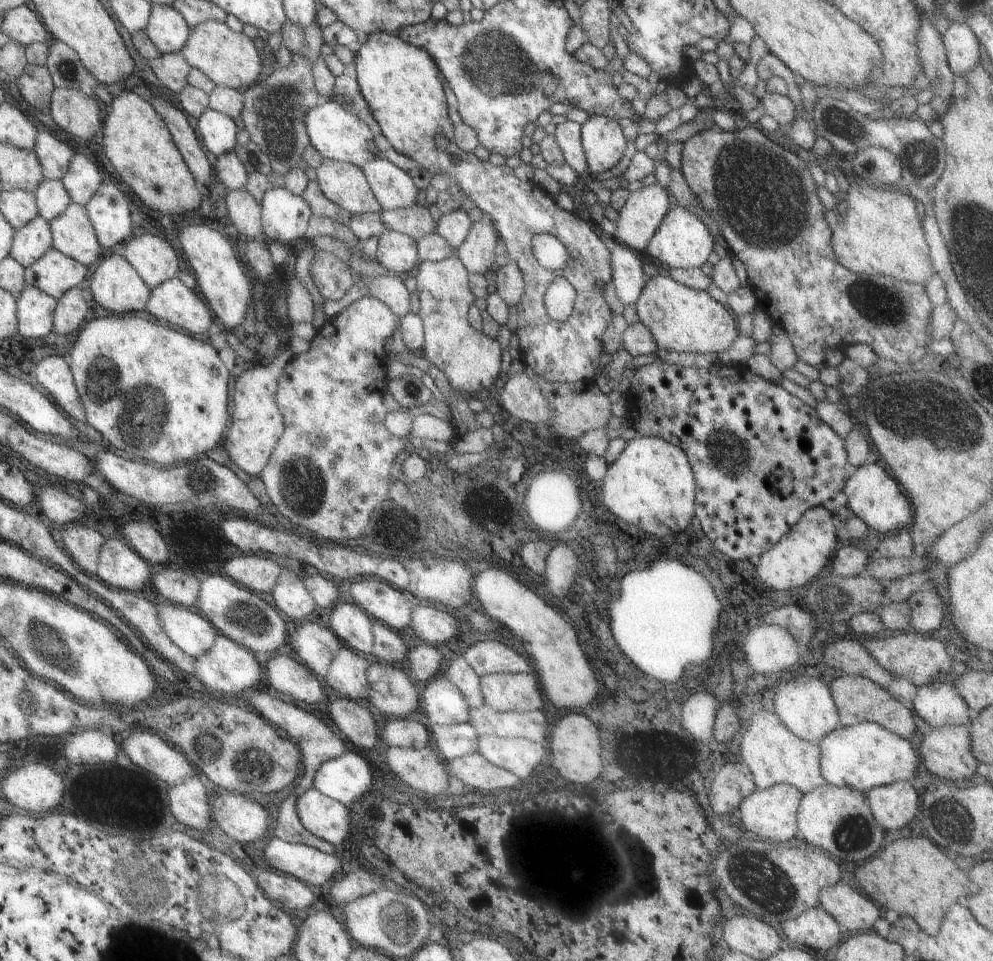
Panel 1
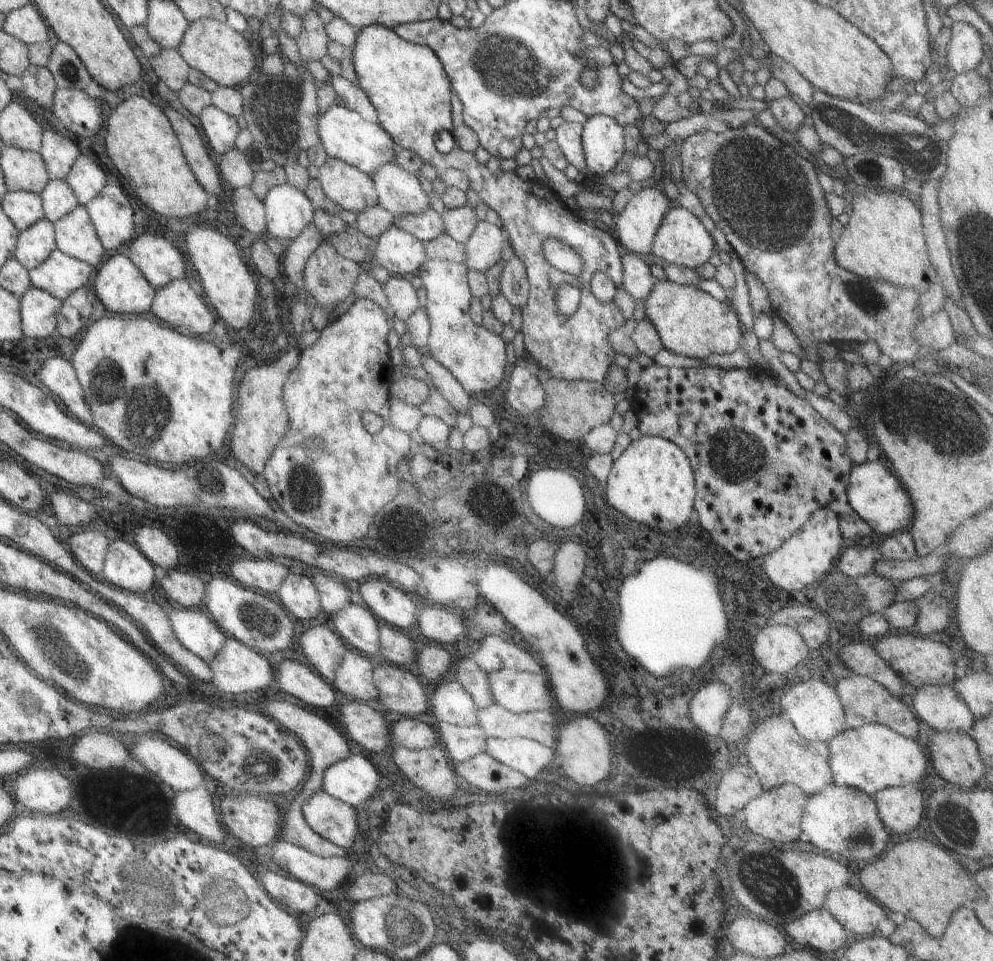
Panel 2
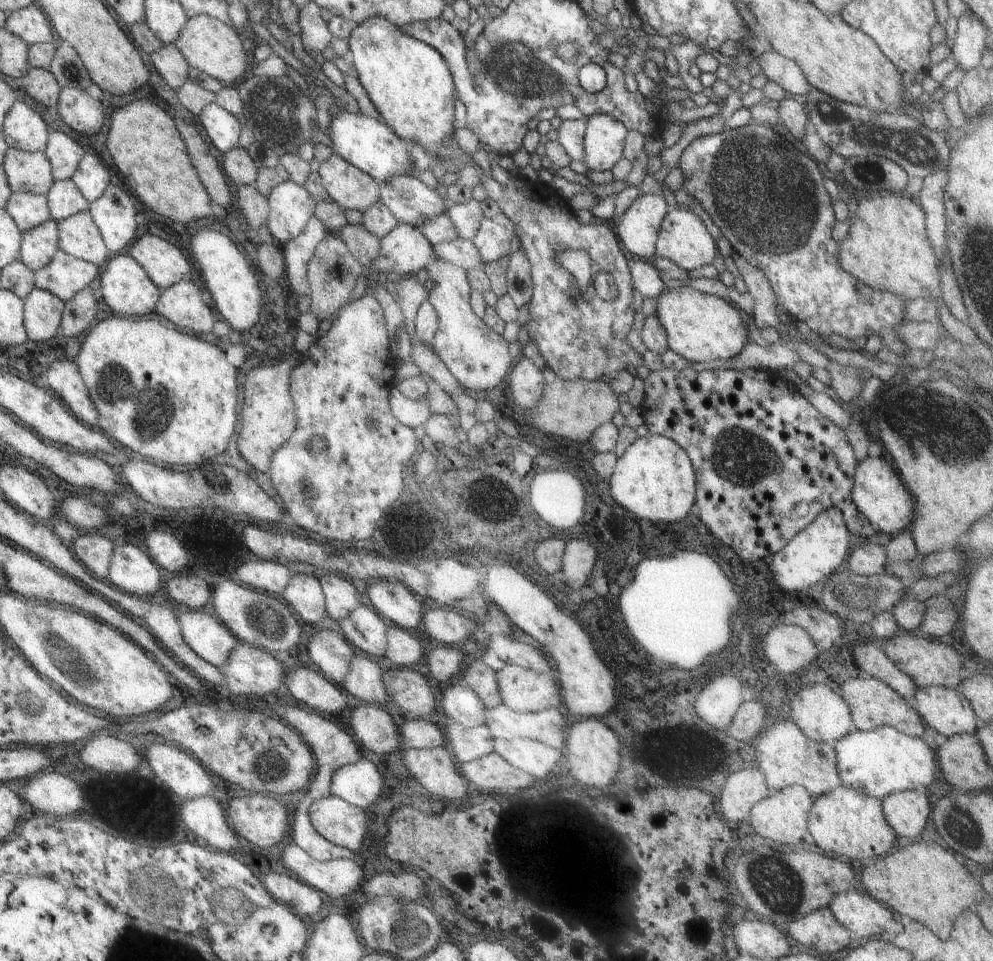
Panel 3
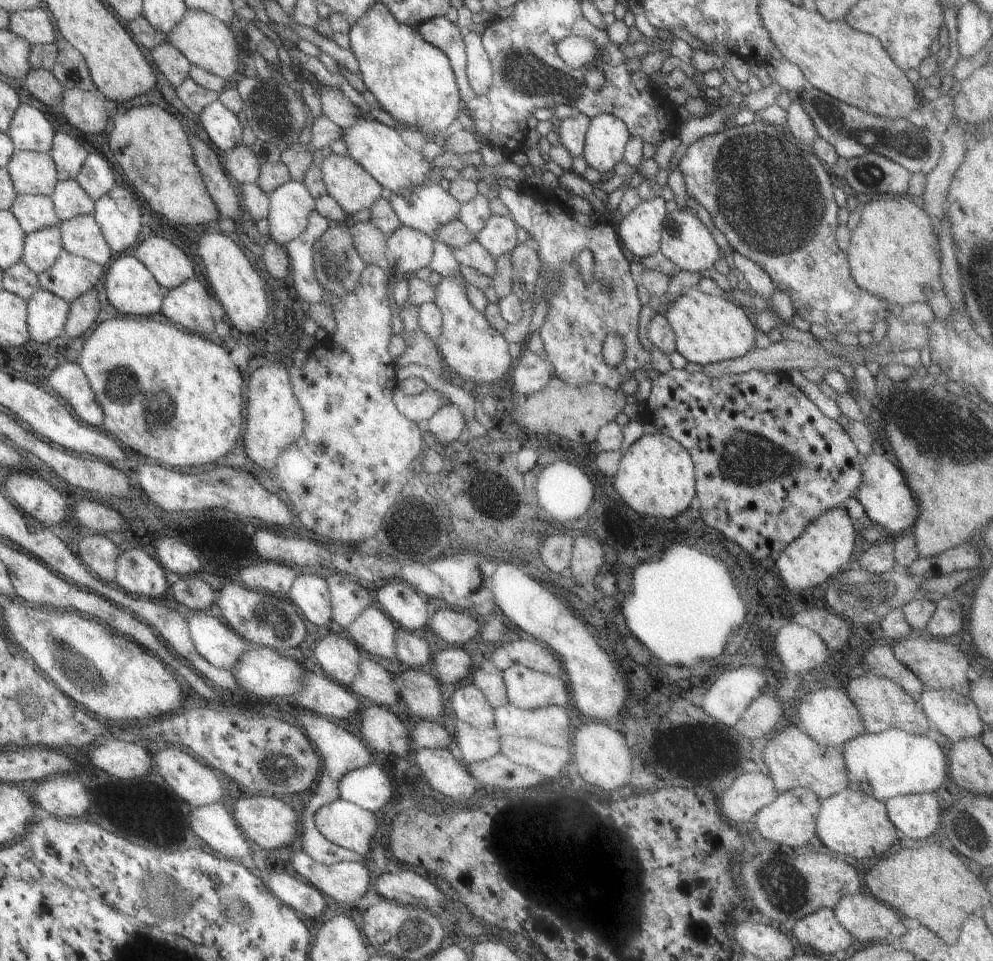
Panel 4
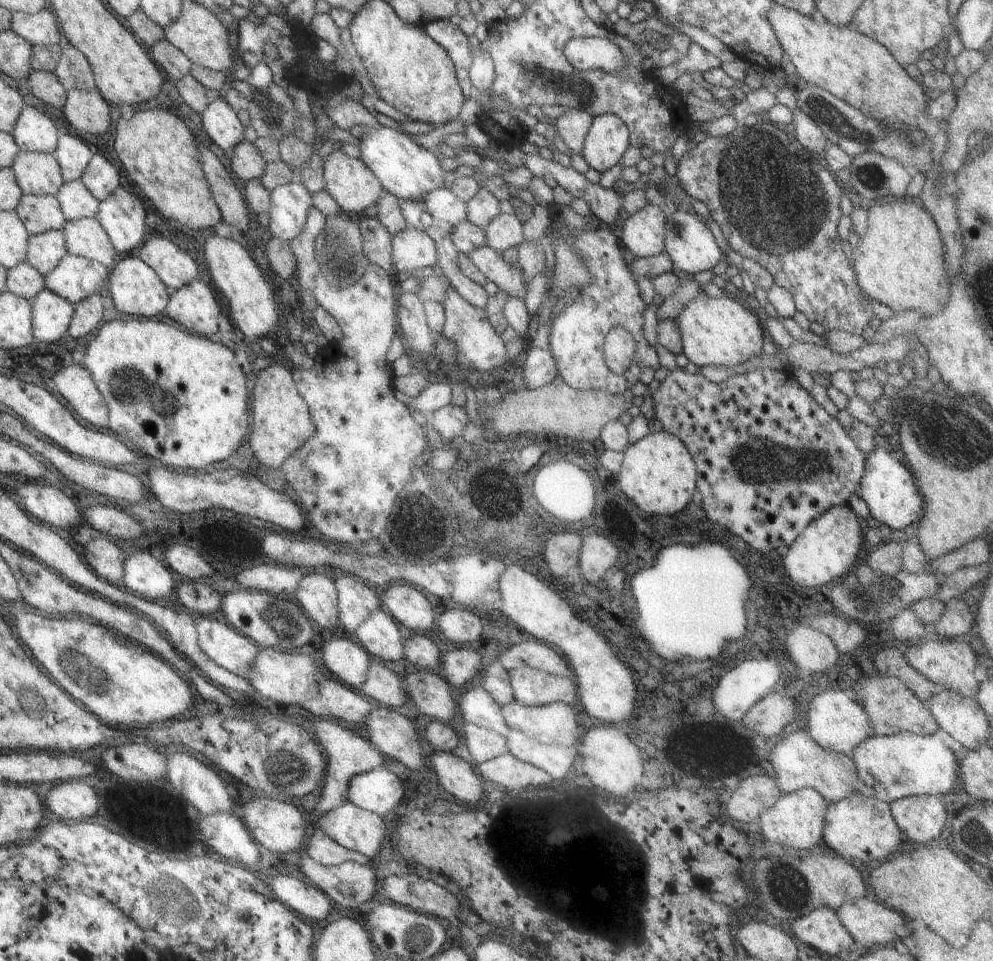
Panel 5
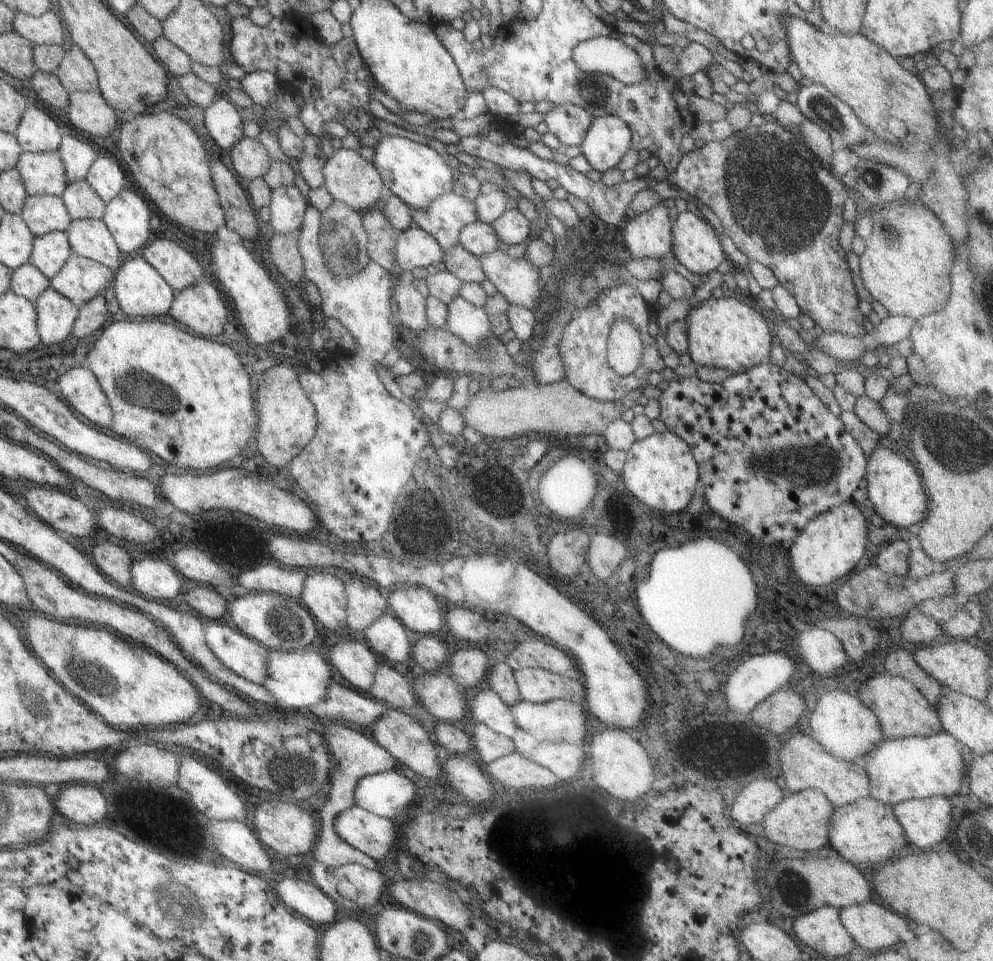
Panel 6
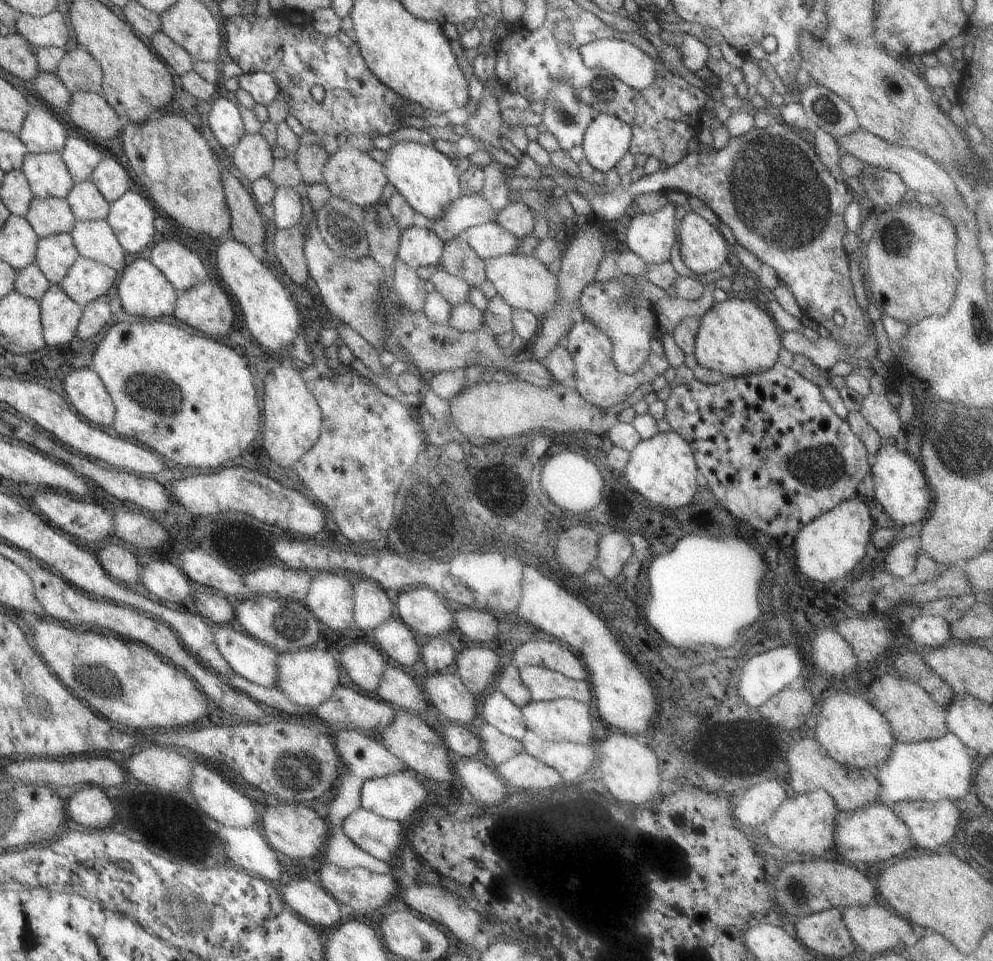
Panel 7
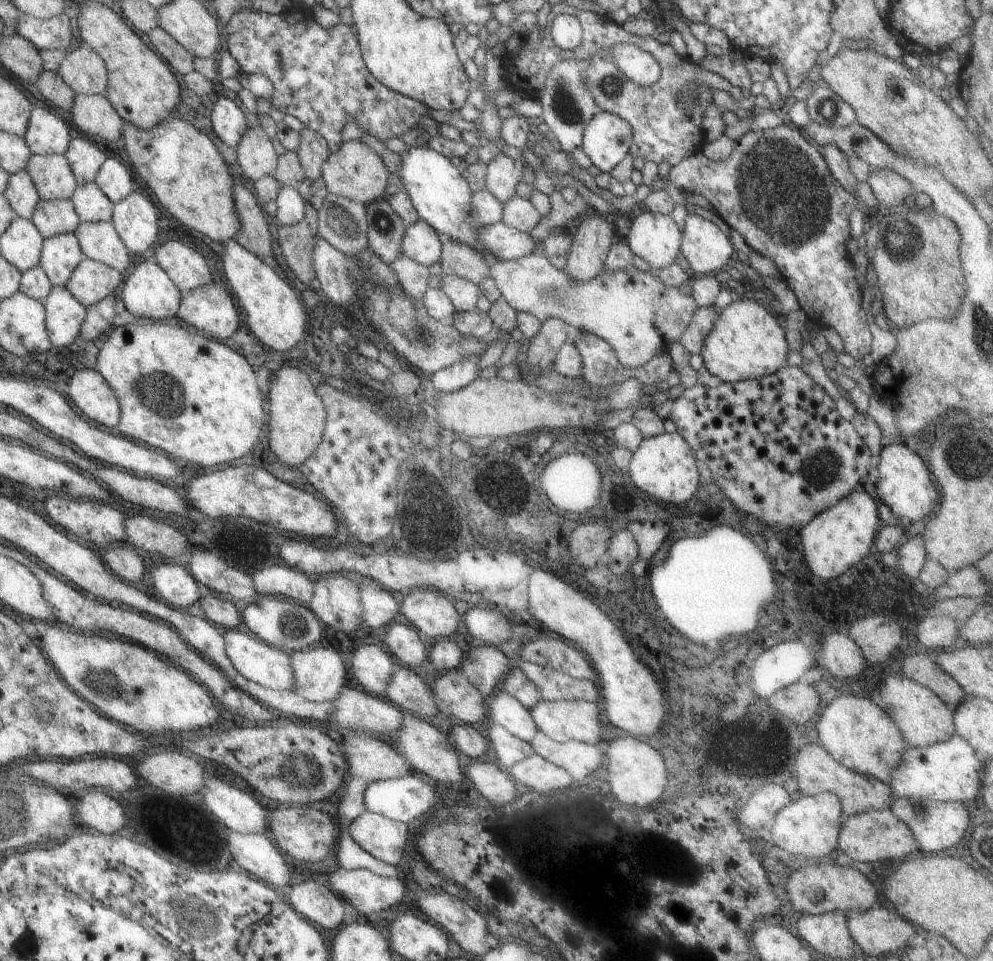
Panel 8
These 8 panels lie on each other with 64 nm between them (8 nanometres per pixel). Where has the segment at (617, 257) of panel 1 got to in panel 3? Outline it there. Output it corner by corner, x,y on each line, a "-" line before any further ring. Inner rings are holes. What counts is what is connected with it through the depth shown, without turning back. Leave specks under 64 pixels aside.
633,258
633,260
627,261
626,265
634,292
639,292
644,299
656,297
666,287
661,281
659,273
647,260

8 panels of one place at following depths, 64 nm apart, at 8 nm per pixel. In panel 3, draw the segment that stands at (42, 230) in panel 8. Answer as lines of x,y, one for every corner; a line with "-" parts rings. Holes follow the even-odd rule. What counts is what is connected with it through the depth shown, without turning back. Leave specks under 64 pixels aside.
11,192
3,210
15,221
21,232
29,231
51,219
45,195

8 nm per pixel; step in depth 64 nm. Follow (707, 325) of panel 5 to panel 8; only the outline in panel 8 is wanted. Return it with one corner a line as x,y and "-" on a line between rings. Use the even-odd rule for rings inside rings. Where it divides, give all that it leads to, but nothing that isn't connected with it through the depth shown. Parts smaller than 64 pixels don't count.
739,299
718,311
714,326
707,333
698,352
705,367
719,383
734,383
745,379
758,379
787,366
788,347
784,329
763,306
756,301

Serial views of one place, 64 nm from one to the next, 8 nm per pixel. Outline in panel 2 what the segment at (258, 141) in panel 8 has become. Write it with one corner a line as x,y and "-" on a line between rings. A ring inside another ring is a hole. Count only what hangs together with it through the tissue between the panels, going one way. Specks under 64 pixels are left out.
236,148
226,150
216,164
220,179
231,188
248,186
253,173
245,155

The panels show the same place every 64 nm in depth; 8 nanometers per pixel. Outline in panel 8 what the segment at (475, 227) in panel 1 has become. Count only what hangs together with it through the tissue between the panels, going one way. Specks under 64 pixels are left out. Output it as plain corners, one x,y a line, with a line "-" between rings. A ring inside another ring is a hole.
513,195
504,202
500,221
519,232
528,233
541,220
541,215
528,198

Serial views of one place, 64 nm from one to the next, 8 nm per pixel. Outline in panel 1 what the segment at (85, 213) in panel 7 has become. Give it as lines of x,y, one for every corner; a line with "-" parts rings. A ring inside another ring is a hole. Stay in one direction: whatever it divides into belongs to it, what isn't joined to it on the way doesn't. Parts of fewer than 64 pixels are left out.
41,179
32,193
38,215
45,222
59,216
69,203
73,203
61,181
57,179

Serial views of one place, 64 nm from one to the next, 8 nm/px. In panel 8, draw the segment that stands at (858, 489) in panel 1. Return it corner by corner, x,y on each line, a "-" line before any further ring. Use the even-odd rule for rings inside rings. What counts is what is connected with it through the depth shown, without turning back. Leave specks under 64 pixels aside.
890,444
882,447
879,451
879,463
877,464
877,481
875,482
875,492
877,492
877,498
881,504
885,504
891,511
893,520
905,520
909,518
911,522
915,520
924,520
932,514
932,512
938,506
938,500
940,494
935,488
935,484
931,482
931,476
929,476
929,470
925,463
921,461
921,458
917,456
912,450
907,450
903,444

